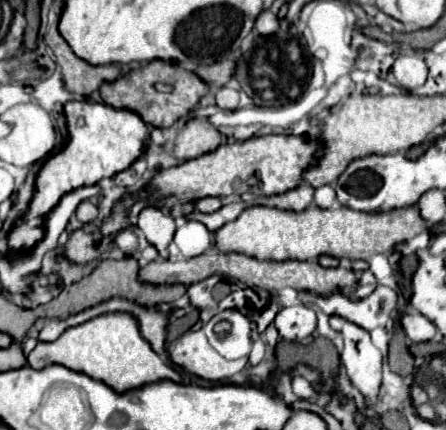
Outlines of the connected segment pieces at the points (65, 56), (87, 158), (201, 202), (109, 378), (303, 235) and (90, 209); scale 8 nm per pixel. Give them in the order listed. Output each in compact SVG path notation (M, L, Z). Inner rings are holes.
M50 21L48 33L44 35L44 41L52 49L54 61L62 69L66 89L72 91L72 93L90 95L92 91L98 91L98 87L102 83L114 81L116 77L120 77L120 69L116 65L98 65L98 67L94 67L94 65L78 59L72 53L72 49L68 47L68 43L56 31L56 21Z
M70 101L64 105L64 115L68 125L68 143L58 153L50 155L36 173L34 195L26 215L14 221L8 235L10 255L30 253L44 239L44 219L66 193L84 185L96 185L104 177L114 177L128 169L146 149L146 123L132 111L112 109L104 103Z
M202 197L194 201L194 209L202 211L202 213L212 213L216 209L220 209L220 201L216 197Z
M108 313L94 317L82 325L66 329L56 341L40 341L28 355L28 365L32 369L44 369L48 365L62 365L76 373L84 373L112 387L118 393L138 389L154 381L174 381L180 383L182 377L150 349L148 341L142 339L136 319L128 313Z
M248 207L242 215L218 231L214 231L216 251L236 251L256 259L270 261L310 261L320 255L348 257L348 259L370 259L376 253L388 253L396 243L408 241L418 233L424 233L426 221L420 217L418 207L402 207L402 211L378 211L366 215L350 207L306 207L304 211L282 211L276 207Z
M82 201L76 209L76 217L84 225L90 225L92 221L96 221L98 213L100 213L100 207L96 203L90 203L90 201Z

